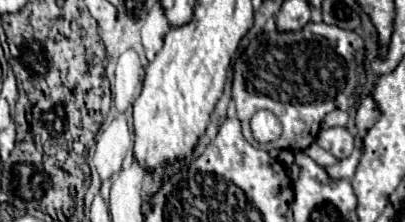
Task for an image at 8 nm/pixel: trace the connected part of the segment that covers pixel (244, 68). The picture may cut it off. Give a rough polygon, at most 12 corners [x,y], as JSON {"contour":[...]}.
{"contour":[[323,22],[259,34],[235,62],[233,100],[315,142],[359,84],[361,36]]}

